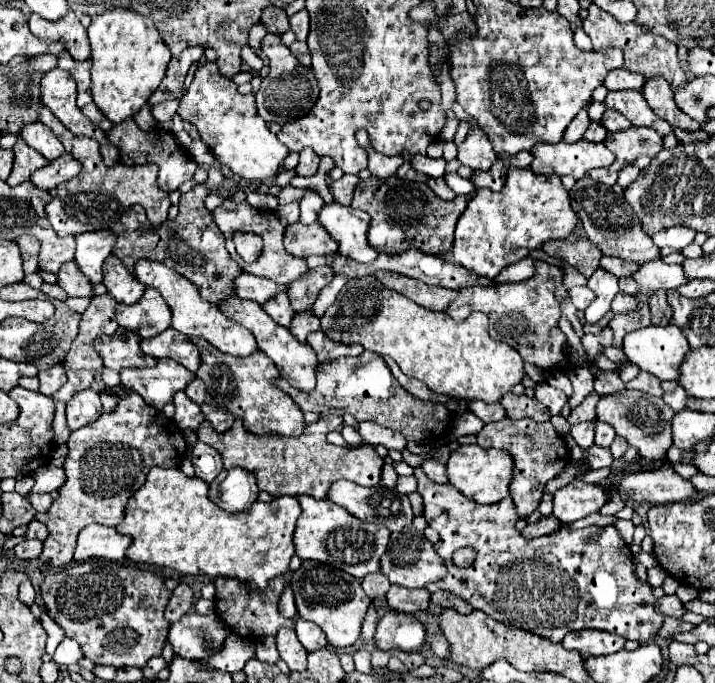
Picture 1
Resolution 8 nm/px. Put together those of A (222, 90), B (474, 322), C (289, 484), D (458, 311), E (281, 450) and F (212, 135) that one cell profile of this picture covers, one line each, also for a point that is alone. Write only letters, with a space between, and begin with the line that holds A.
A F
B
C E
D

